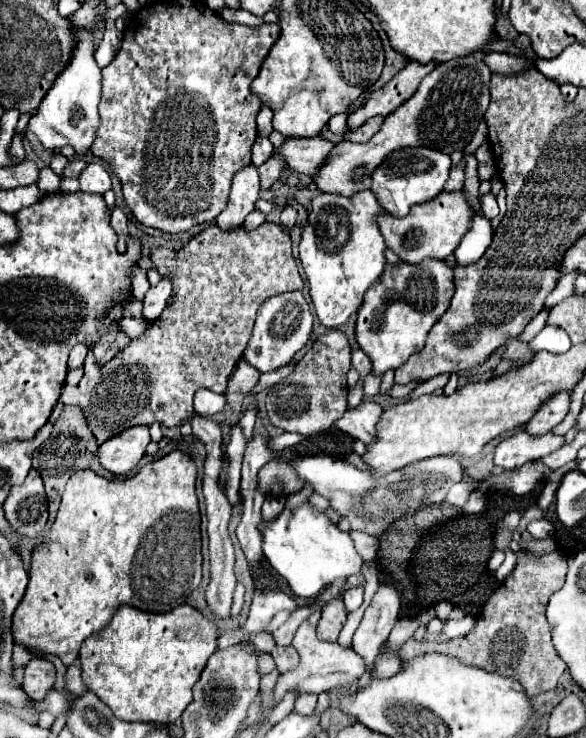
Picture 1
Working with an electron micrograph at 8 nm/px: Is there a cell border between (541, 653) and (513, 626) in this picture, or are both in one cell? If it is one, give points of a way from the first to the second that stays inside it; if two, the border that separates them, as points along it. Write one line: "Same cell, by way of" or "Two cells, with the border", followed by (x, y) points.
Same cell, by way of (524, 644)

